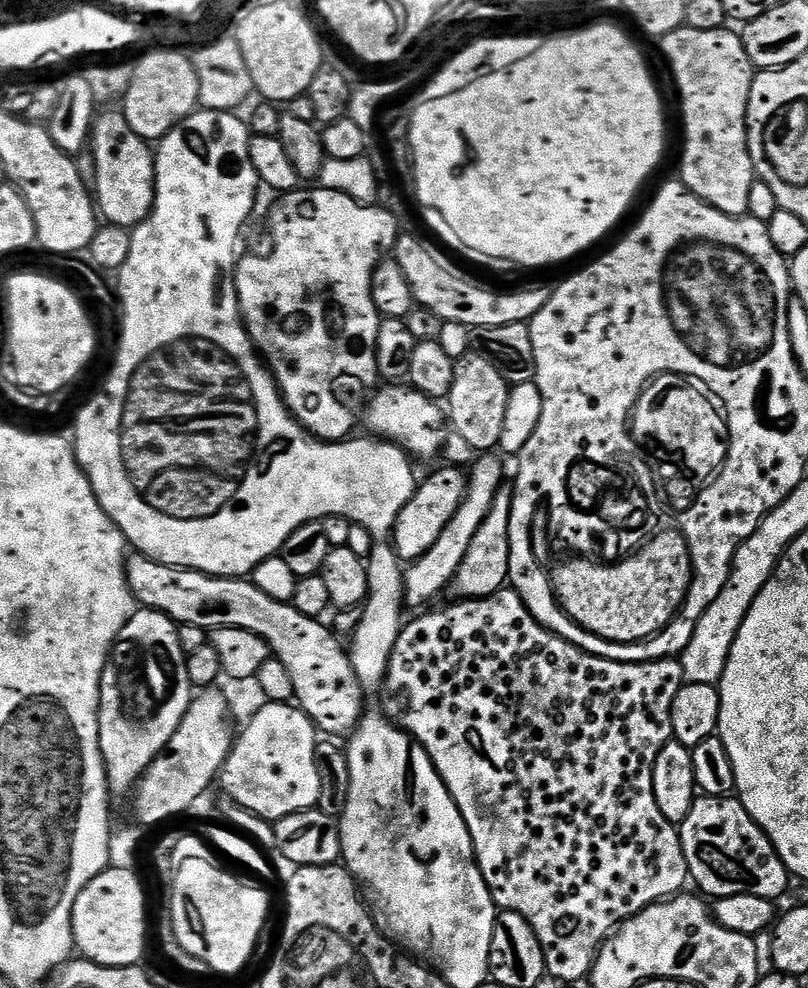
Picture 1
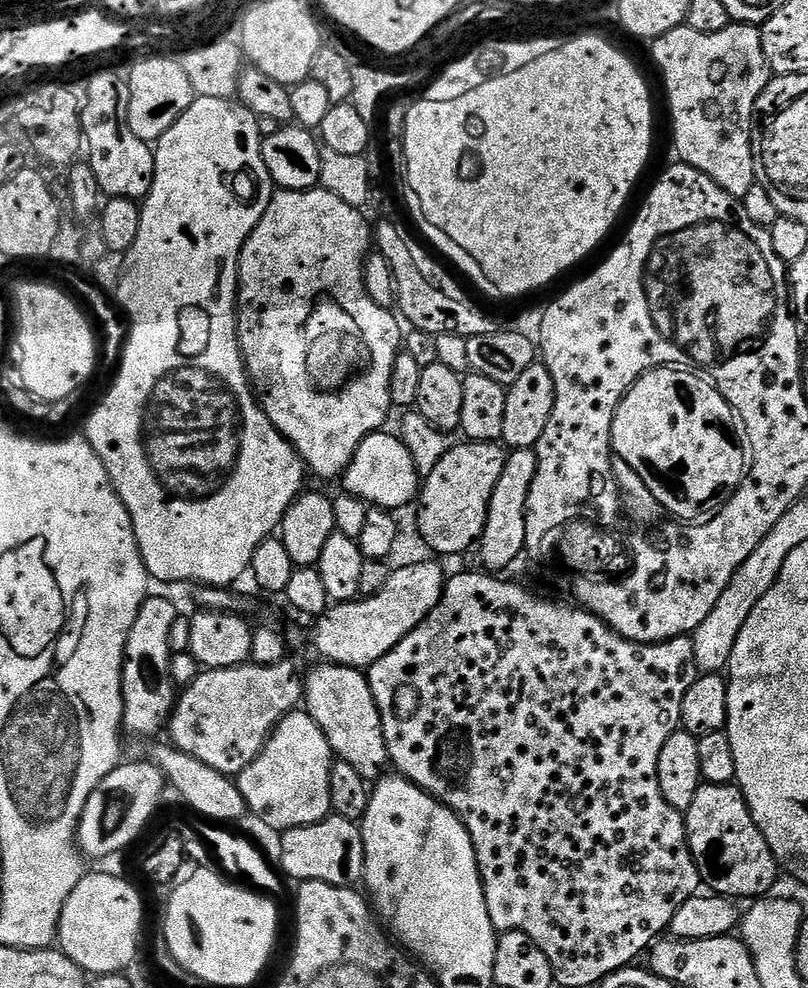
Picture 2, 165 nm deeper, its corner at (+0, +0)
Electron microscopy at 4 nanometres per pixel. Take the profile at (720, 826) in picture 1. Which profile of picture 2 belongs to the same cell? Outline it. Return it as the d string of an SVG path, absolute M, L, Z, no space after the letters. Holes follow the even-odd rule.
M701 783L686 813L688 845L701 881L717 896L766 897L776 884L778 865L762 830L754 822L748 803L735 783Z

